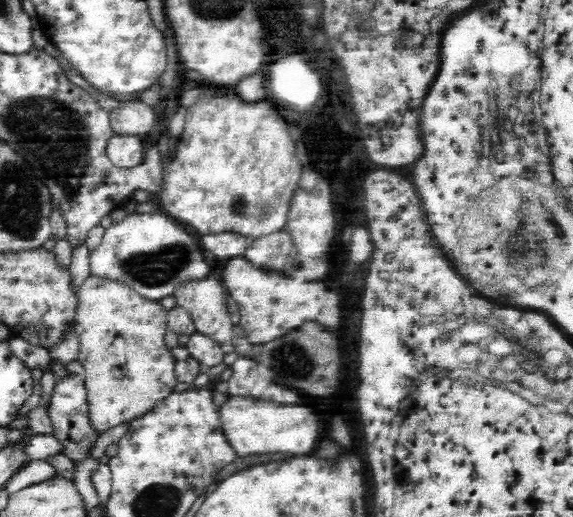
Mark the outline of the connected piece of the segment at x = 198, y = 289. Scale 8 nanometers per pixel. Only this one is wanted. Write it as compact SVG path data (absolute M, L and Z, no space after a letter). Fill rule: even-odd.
M213 277L187 281L172 294L194 322L196 332L222 344L232 338L233 322L227 311L226 287Z

